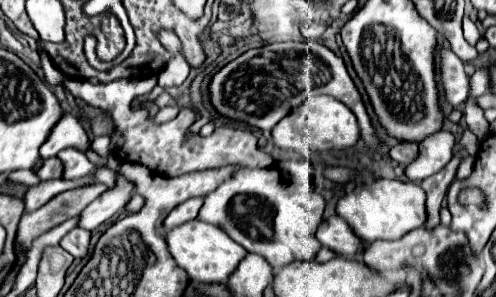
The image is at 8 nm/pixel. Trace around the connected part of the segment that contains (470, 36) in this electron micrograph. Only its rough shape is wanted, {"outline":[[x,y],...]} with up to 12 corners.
{"outline":[[464,18],[464,38],[472,46],[478,42],[478,28]]}

